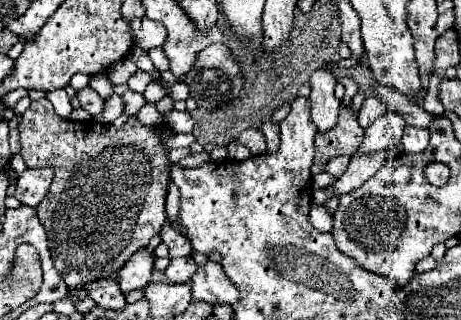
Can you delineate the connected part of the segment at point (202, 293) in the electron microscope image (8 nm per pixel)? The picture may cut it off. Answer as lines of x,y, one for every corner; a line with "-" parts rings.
208,262
196,270
192,276
192,302
210,302
210,304
236,304
238,288
224,274
220,264

